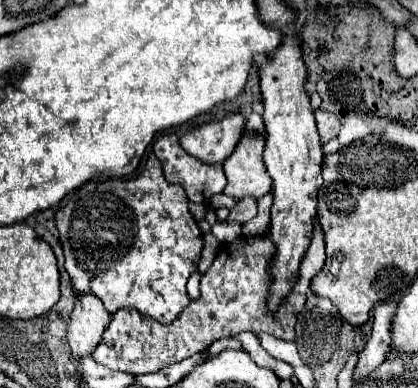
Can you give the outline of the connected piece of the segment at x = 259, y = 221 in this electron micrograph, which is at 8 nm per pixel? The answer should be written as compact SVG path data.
M266 194L258 200L258 214L250 222L246 222L246 236L262 236L270 228L270 206L272 194Z

